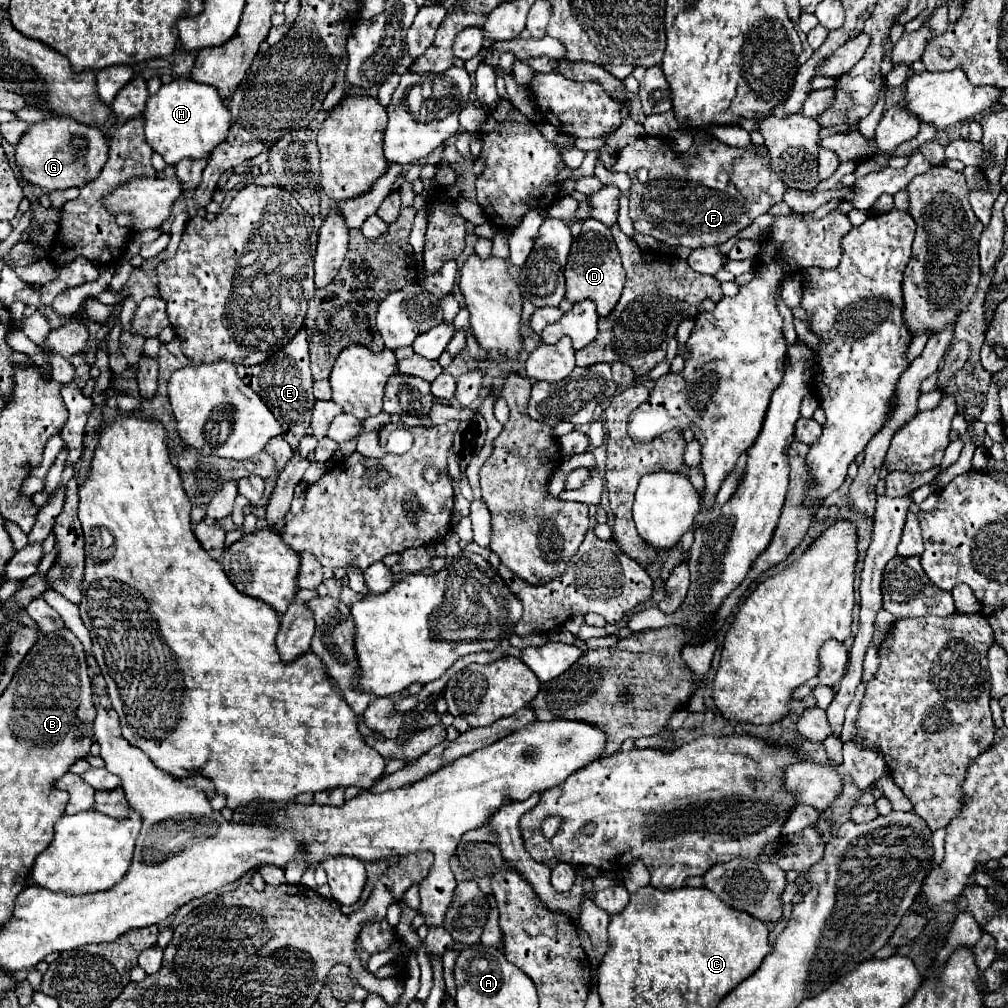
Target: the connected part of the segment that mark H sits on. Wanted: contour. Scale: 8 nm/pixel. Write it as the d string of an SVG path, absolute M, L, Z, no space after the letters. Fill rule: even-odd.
M177 77L149 97L145 117L145 139L153 151L161 153L167 165L181 159L207 159L209 153L227 139L231 127L231 113L225 99L213 85Z

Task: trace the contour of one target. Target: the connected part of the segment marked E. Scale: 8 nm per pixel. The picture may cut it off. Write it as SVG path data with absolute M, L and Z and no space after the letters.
M301 327L297 335L277 349L269 359L257 365L237 365L237 373L243 377L243 381L259 393L259 397L273 409L273 415L283 425L283 437L297 449L299 439L305 435L305 429L311 425L311 409L313 409L313 379L311 379L311 367L309 367L309 343L307 343L307 329Z

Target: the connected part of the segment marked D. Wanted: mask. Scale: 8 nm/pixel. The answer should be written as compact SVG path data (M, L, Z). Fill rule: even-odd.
M587 219L583 223L583 229L575 237L575 241L571 245L571 253L567 257L565 279L567 279L567 295L565 297L571 303L577 303L577 301L589 297L595 301L597 313L601 317L609 315L611 309L617 305L621 291L623 291L623 283L625 283L625 269L621 265L621 255L613 241L611 229L605 227L601 221Z

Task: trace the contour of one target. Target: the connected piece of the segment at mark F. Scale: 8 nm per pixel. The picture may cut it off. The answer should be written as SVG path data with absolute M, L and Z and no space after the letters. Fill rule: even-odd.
M695 133L693 145L687 153L677 151L661 137L643 135L617 153L617 163L613 169L623 171L633 179L629 217L635 225L635 231L643 235L651 235L657 241L663 241L671 247L685 245L691 249L699 249L699 247L713 247L725 243L727 239L735 237L741 229L749 227L757 215L767 213L771 205L779 203L787 189L785 183L779 179L779 175L771 169L771 157L767 145L751 145L745 149L737 149L717 141L709 133ZM641 167L649 169L647 183L641 183L637 179L637 169Z

